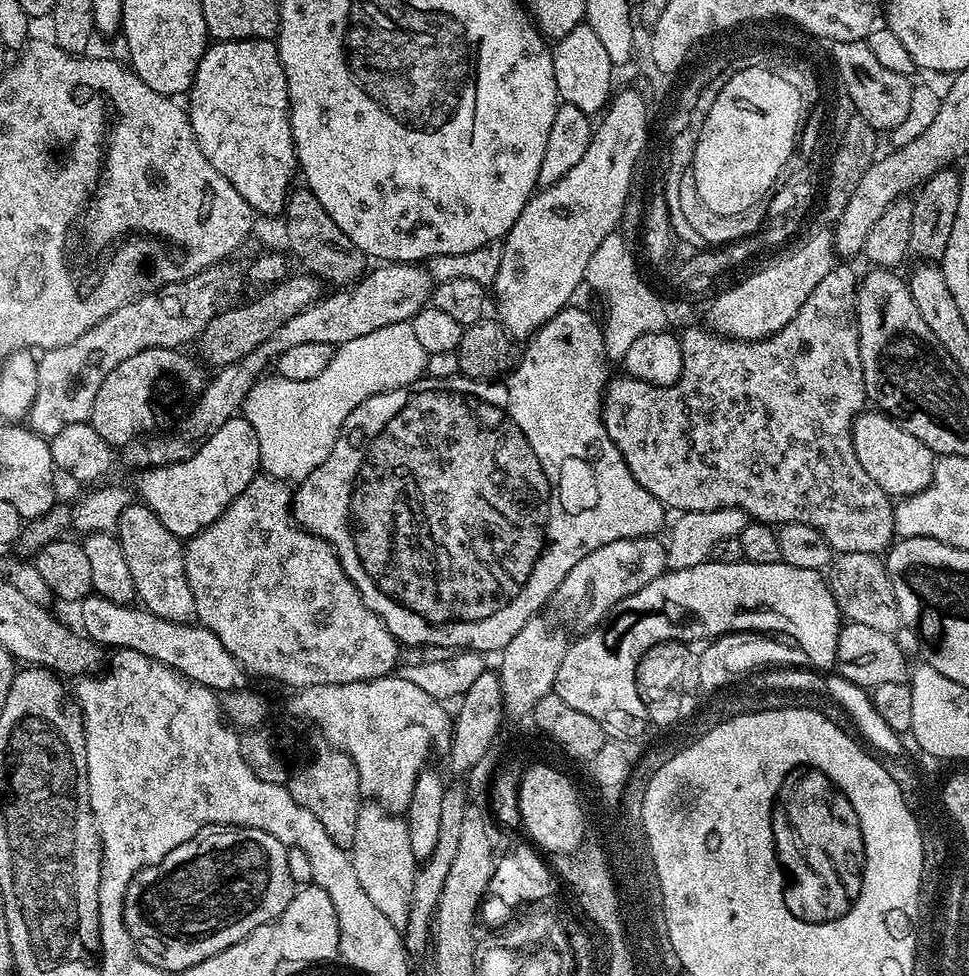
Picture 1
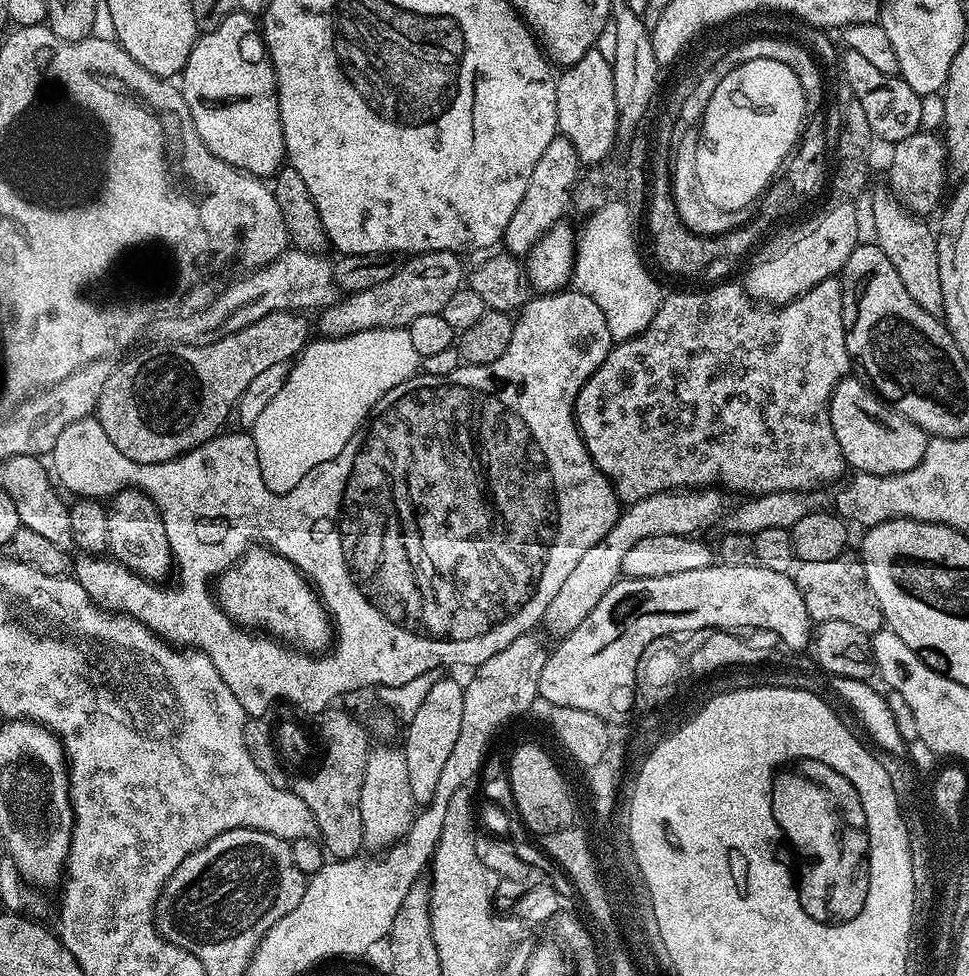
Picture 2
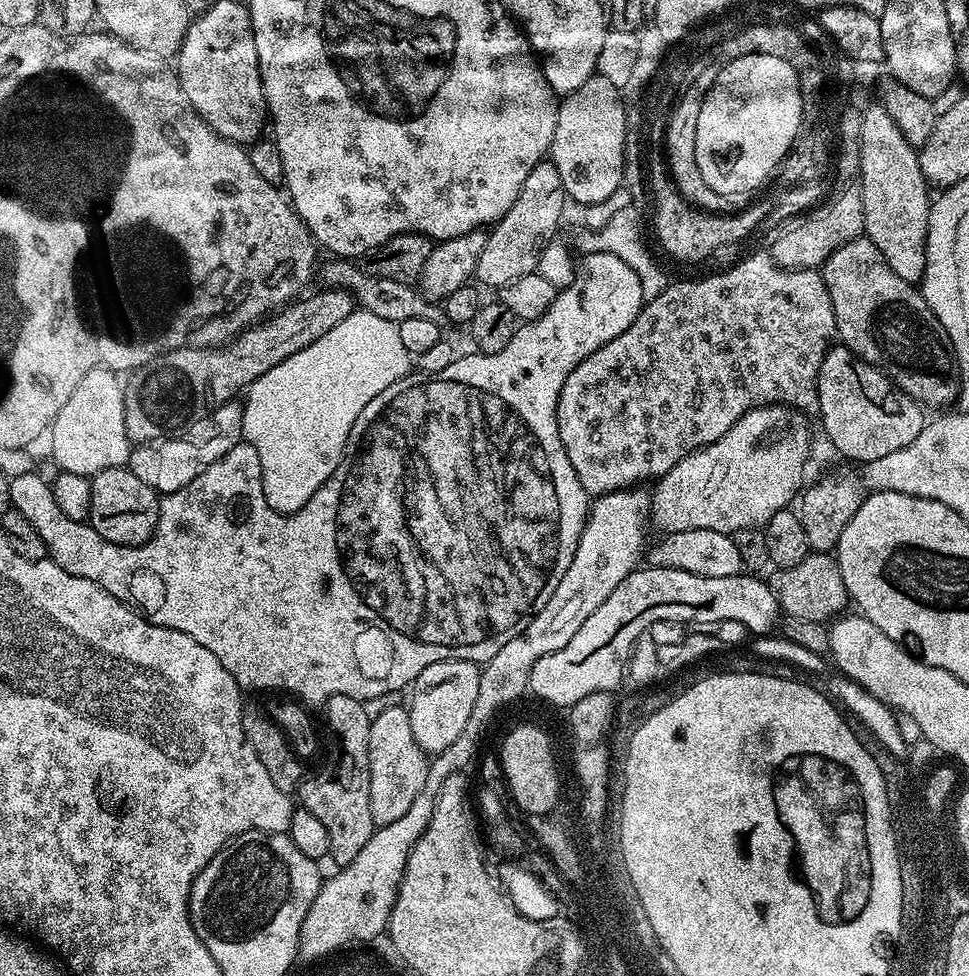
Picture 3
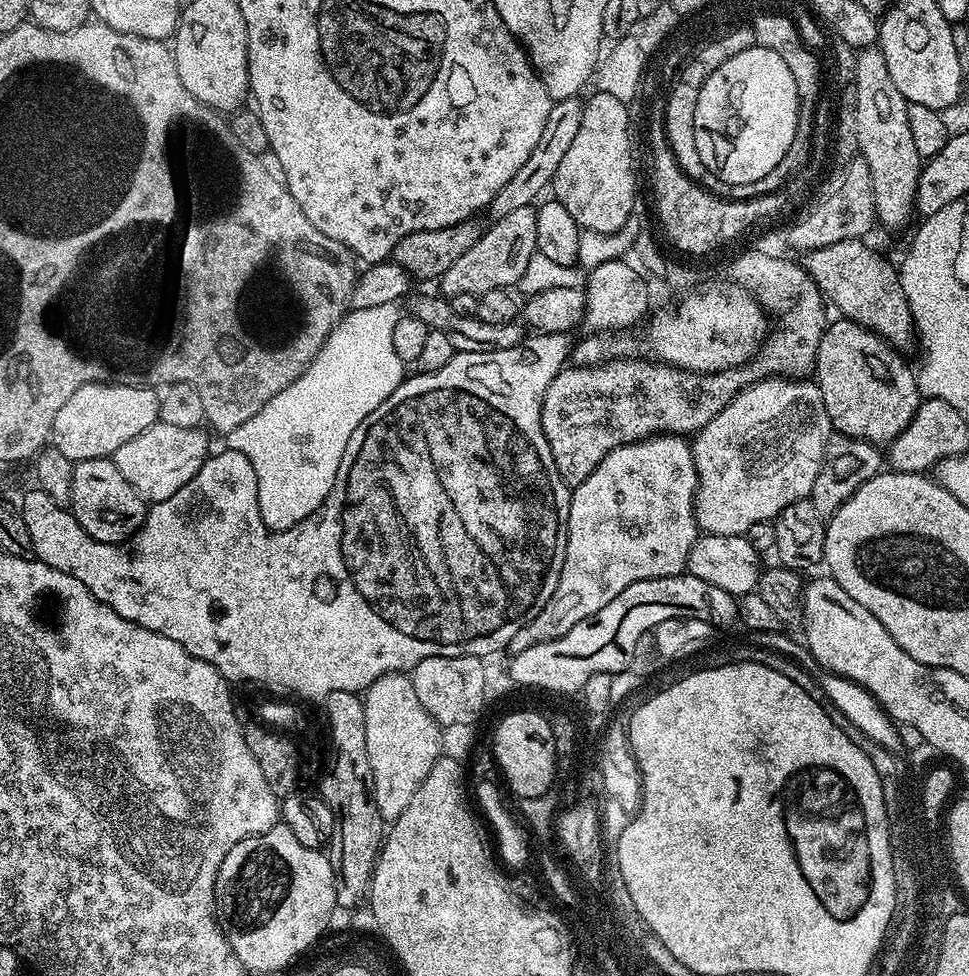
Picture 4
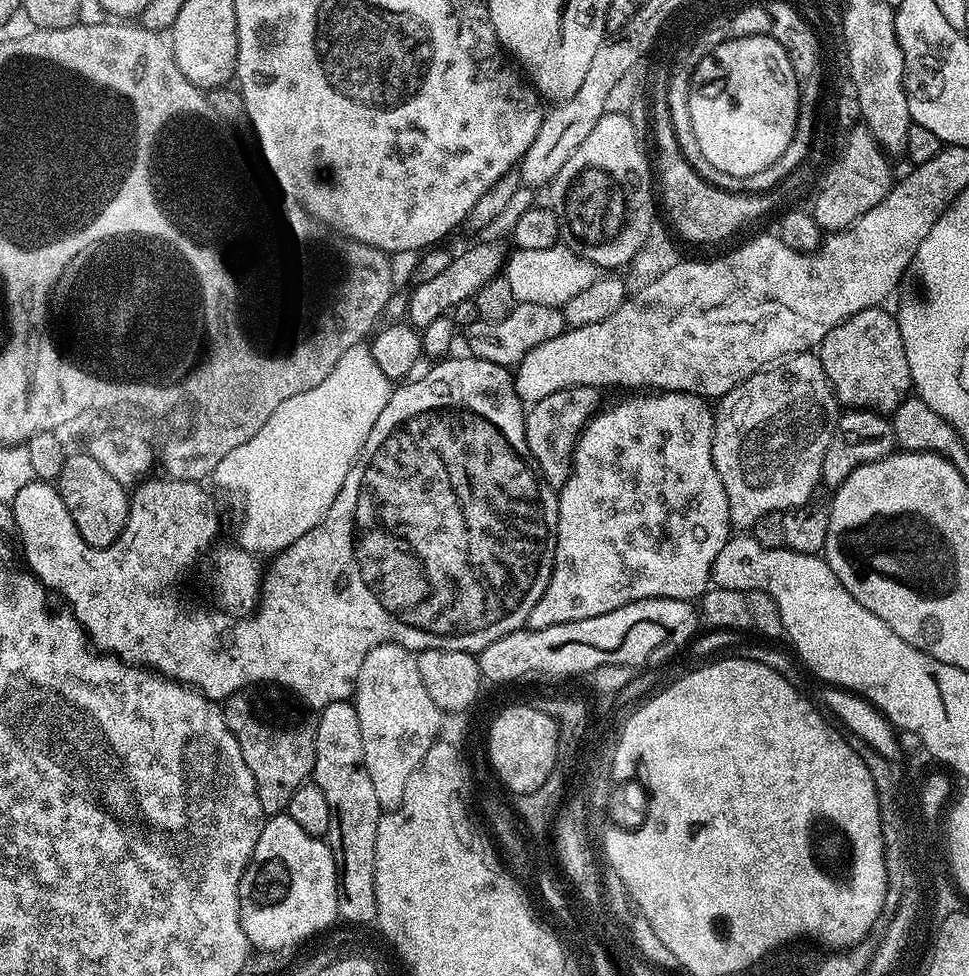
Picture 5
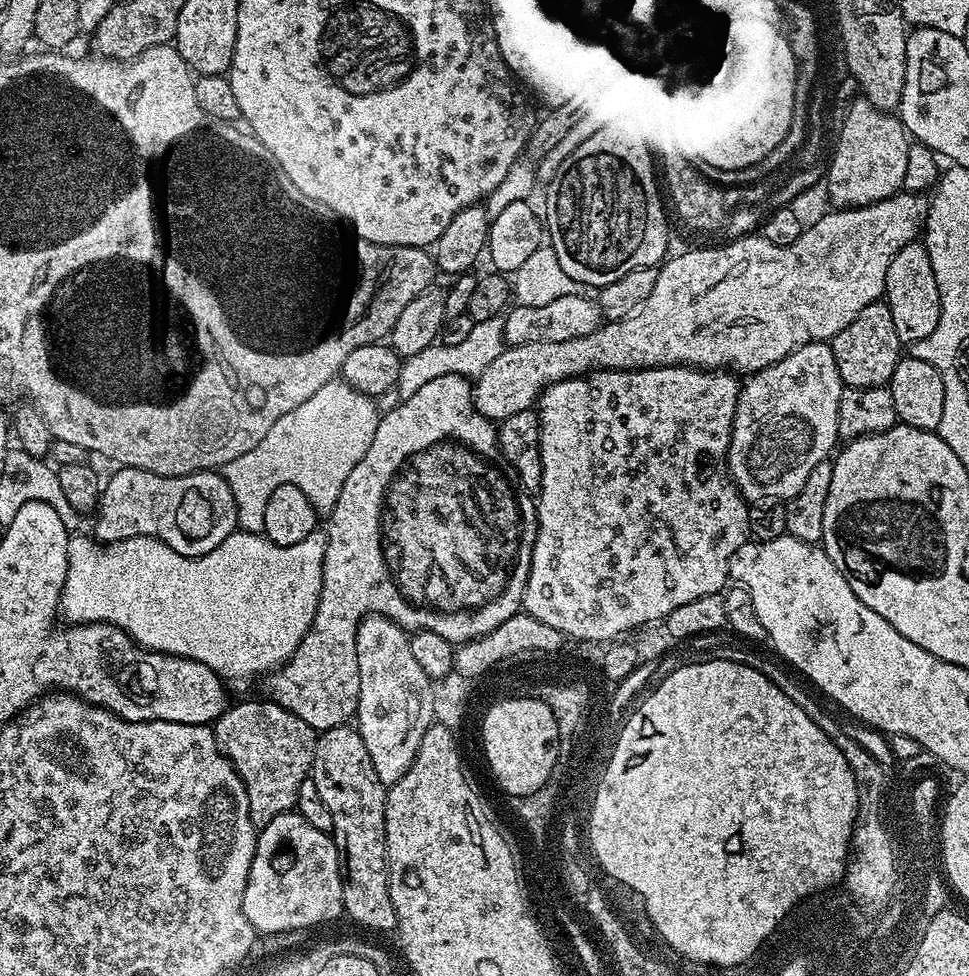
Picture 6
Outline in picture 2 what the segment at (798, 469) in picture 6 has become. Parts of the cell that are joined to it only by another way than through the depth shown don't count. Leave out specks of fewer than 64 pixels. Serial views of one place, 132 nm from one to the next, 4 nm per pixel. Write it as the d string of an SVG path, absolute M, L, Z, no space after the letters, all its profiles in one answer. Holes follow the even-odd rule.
M715 487L694 488L691 490L673 490L656 492L652 496L642 498L638 502L627 505L614 522L610 534L606 534L574 566L574 571L566 577L566 582L554 594L554 602L546 606L546 614L542 621L556 635L563 638L572 633L584 619L602 602L606 590L614 586L622 576L622 558L626 558L630 546L634 542L642 542L642 538L654 538L658 534L674 534L675 536L695 537L703 528L719 521L725 515L724 500Z

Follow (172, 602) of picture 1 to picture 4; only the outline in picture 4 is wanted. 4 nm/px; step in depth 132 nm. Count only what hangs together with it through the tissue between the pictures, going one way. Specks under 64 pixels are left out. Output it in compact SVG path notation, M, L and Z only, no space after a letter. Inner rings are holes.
M111 458L78 460L73 463L72 469L74 478L70 482L72 495L70 511L72 517L82 526L82 530L86 530L86 534L90 534L90 538L94 538L98 544L123 544L124 541L129 540L148 517L149 505L138 494L138 490L134 490L134 486L130 486L126 478L122 478L122 473L118 470L118 466L114 466Z

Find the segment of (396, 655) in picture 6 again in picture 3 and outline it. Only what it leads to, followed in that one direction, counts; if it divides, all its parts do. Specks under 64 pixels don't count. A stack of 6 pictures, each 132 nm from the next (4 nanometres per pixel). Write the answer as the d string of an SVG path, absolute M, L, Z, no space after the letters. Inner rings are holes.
M393 706L382 711L372 720L370 726L370 814L377 826L383 826L402 818L410 806L414 806L414 798L418 798L418 790L426 782L429 757L415 741L410 728L407 707Z

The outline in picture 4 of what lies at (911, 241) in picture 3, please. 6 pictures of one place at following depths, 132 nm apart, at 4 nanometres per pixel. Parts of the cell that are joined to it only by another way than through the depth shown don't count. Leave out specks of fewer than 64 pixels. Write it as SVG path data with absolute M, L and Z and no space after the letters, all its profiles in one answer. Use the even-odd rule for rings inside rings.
M875 47L865 48L856 56L855 91L858 152L870 166L876 219L888 228L904 228L914 217L922 157L914 146L914 134L910 134L909 103L894 86L886 58Z

